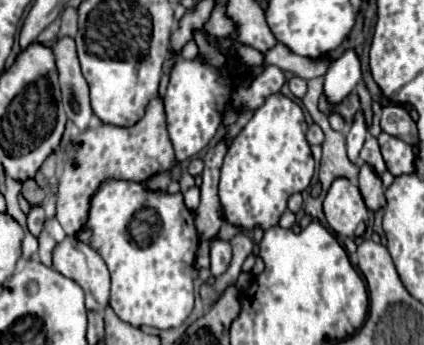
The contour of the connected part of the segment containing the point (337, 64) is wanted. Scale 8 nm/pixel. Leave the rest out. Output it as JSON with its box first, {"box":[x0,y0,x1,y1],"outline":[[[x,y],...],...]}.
{"box":[323,50,361,104],"outline":[[[347,50],[337,58],[325,74],[323,94],[329,104],[341,104],[361,82],[361,64],[353,50]]]}

